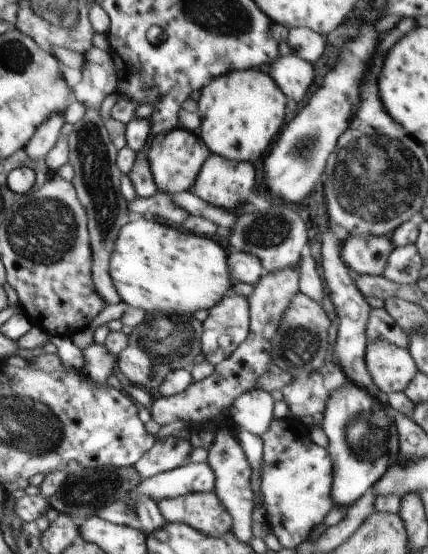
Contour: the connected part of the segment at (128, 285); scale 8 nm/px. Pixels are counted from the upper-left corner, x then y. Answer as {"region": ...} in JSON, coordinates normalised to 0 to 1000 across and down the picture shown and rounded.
{"region":[[[313,392],[278,417],[269,453],[255,471],[255,496],[283,543],[301,554],[334,558],[341,565],[383,569],[453,567],[456,561],[493,558],[537,529],[547,507],[530,486],[535,453],[533,446],[516,442],[507,431],[442,419],[428,421],[362,397]]]}

